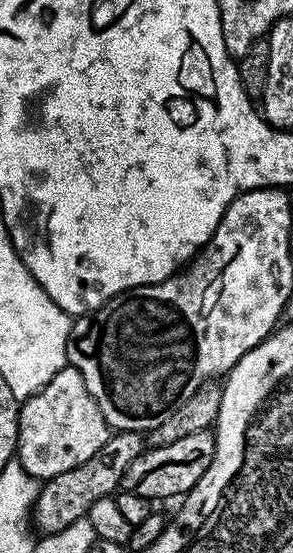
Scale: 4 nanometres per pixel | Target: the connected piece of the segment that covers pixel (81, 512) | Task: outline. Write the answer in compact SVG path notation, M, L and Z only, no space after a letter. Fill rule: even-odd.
M118 431L110 434L103 449L99 449L91 461L83 461L83 465L75 465L75 469L67 469L67 473L59 473L40 484L37 503L31 512L32 526L38 532L41 530L42 536L46 536L59 533L75 521L86 518L95 501L110 498L121 487L128 466L140 457L146 447L147 439L142 432Z

